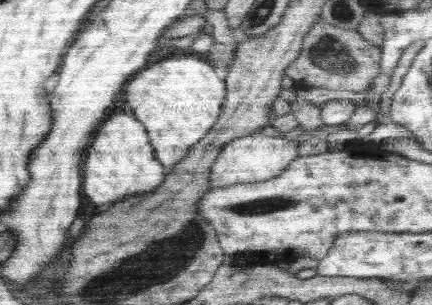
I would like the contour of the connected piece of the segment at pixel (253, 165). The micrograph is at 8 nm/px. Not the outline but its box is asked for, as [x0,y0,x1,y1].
[209,130,299,188]

